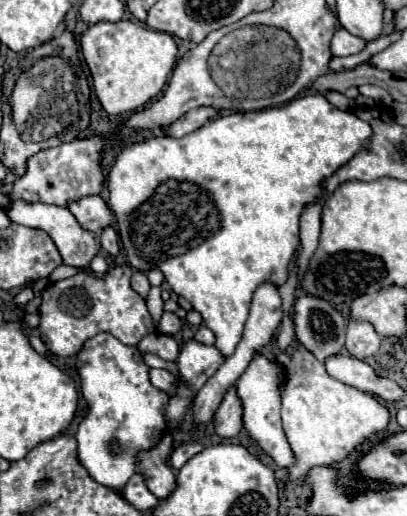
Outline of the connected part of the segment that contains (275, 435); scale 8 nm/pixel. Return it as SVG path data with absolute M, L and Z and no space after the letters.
M254 353L250 365L236 381L238 399L242 403L242 423L248 435L264 449L266 455L274 459L278 467L292 467L296 465L296 455L292 447L286 441L286 435L282 433L282 421L280 421L280 397L286 385L286 371L282 365L272 363L266 355Z

